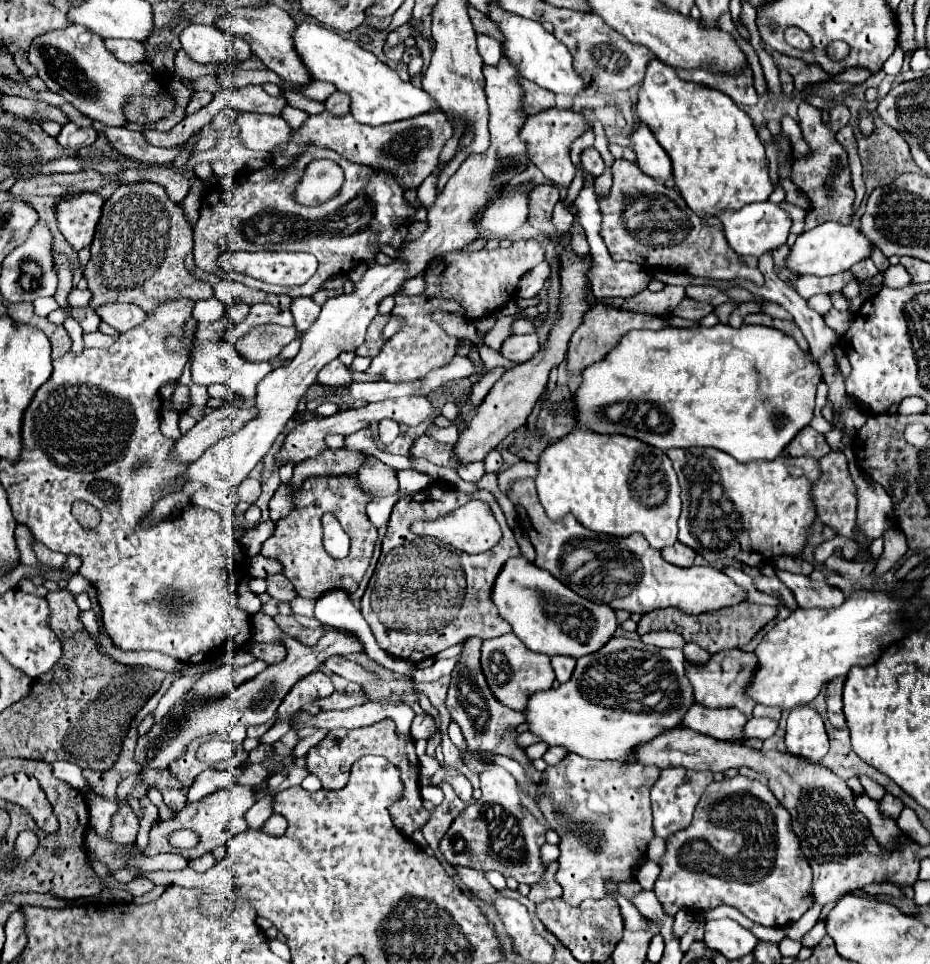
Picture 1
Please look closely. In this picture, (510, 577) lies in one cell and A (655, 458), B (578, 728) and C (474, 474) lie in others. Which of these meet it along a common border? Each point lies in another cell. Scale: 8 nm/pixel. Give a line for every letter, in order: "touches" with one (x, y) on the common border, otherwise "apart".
A: apart
B: touches (597, 650)
C: apart

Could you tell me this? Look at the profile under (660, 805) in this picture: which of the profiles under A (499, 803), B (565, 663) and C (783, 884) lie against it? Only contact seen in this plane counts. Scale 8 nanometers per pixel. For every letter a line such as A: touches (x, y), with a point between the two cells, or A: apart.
A: apart
B: apart
C: touches (693, 812)

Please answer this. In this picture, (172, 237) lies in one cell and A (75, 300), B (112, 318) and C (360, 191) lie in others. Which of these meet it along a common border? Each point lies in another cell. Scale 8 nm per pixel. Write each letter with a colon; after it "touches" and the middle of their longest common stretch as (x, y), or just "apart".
A: touches (90, 297)
B: touches (125, 303)
C: touches (193, 239)

